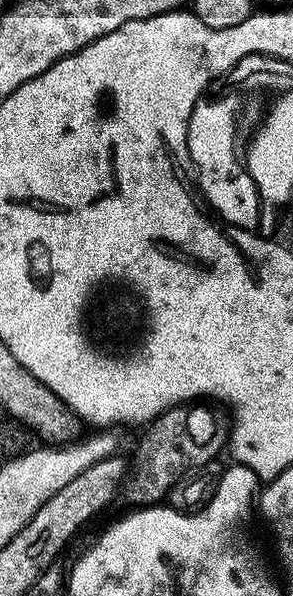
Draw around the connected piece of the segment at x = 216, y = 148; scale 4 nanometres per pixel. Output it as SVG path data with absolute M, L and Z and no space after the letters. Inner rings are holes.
M249 51L215 75L193 99L187 129L187 151L193 167L203 175L205 189L219 211L233 223L261 225L255 189L251 185L251 151L259 139L259 123L267 107L275 105L275 53Z

